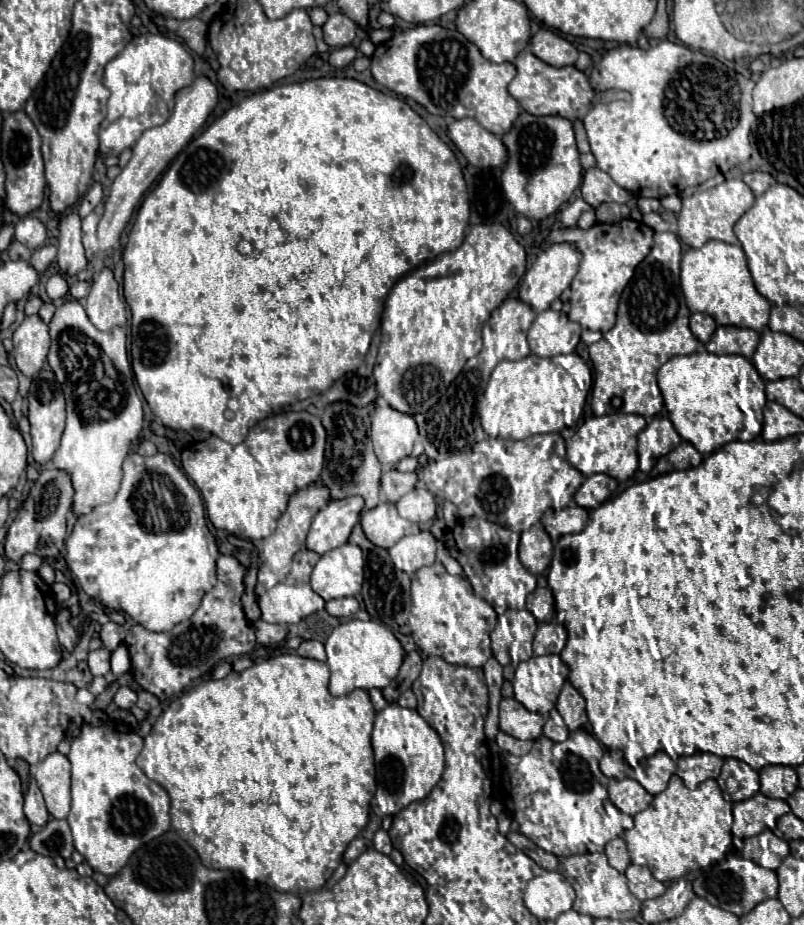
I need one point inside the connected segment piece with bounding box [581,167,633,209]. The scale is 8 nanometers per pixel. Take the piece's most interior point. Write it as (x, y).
(597, 187)

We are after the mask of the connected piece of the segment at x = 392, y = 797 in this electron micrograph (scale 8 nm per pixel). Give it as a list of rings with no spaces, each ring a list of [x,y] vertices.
[[[389,703],[375,715],[373,751],[377,765],[377,791],[371,809],[379,815],[395,815],[413,801],[431,793],[443,775],[443,743],[437,731],[415,711],[397,703]]]

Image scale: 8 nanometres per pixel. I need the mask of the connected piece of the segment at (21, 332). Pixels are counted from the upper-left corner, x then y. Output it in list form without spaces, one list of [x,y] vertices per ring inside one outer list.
[[[29,315],[13,333],[15,345],[15,363],[25,377],[35,377],[41,371],[47,351],[49,351],[49,333],[47,323],[39,315]]]

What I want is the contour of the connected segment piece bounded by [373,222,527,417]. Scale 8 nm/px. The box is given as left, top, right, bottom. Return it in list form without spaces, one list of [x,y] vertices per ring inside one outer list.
[[[499,222],[473,225],[461,247],[453,253],[439,255],[431,265],[423,265],[405,275],[389,293],[381,321],[381,345],[373,369],[377,393],[395,411],[417,415],[429,411],[459,375],[467,359],[481,351],[481,329],[491,311],[497,309],[525,275],[525,249]]]

